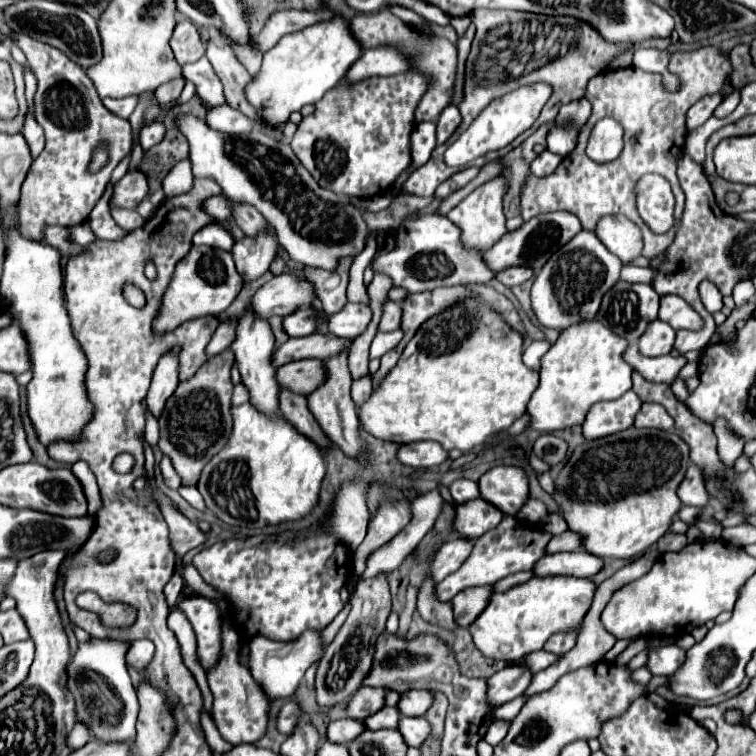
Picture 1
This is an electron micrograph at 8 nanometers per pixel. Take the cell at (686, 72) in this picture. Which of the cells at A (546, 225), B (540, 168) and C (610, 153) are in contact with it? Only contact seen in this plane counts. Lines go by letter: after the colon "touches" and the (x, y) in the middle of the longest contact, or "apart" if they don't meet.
A: touches (556, 210)
B: touches (549, 173)
C: touches (589, 134)

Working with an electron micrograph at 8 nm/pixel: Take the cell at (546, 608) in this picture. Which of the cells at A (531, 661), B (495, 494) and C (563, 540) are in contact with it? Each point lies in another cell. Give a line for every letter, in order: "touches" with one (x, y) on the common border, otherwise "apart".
A: touches (529, 653)
B: apart
C: apart

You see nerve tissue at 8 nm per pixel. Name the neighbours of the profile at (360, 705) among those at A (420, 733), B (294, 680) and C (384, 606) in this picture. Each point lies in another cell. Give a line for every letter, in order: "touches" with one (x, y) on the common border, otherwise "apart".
A: apart
B: apart
C: touches (353, 693)

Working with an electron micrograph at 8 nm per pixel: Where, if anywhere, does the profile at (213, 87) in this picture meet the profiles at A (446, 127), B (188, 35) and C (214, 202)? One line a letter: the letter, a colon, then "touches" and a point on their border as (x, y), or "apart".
A: apart
B: touches (193, 62)
C: apart

